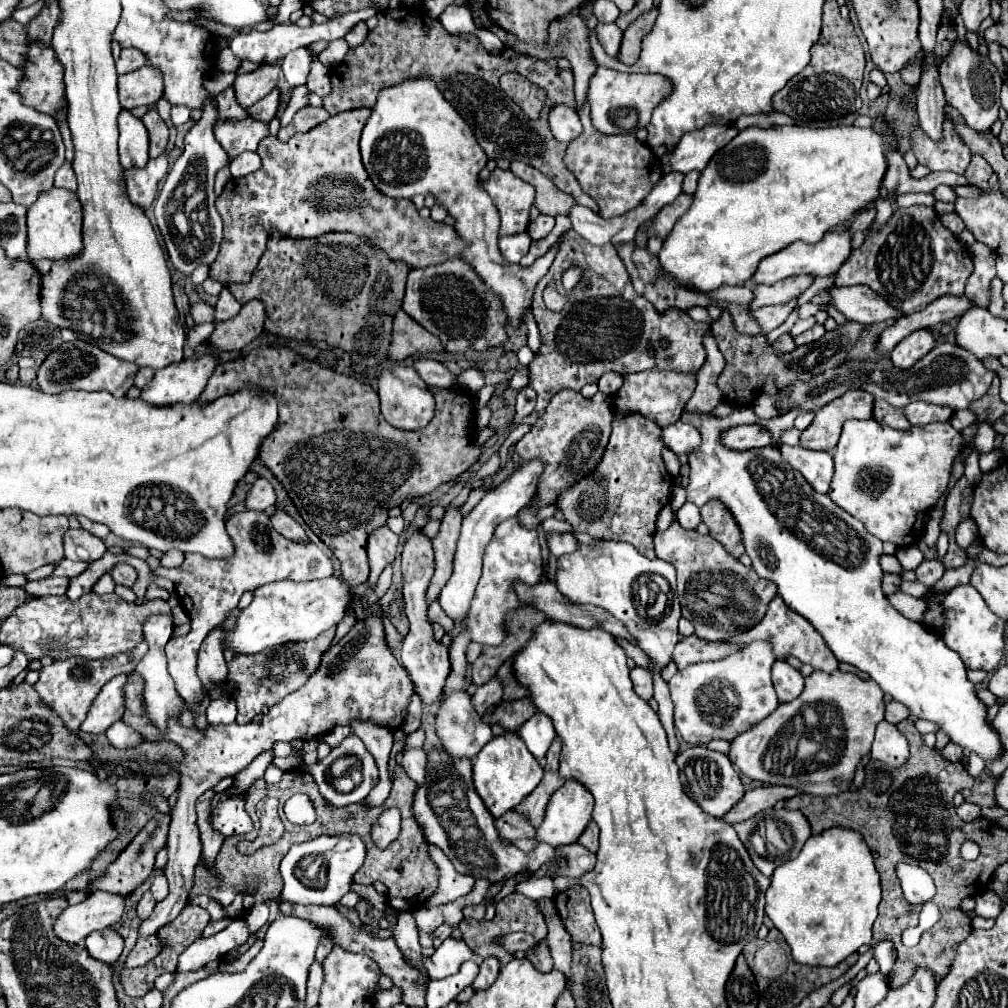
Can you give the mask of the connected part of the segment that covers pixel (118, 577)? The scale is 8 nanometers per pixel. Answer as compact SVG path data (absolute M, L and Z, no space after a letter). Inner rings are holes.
M126 562L114 564L114 568L110 570L110 576L114 578L116 584L122 584L122 586L134 586L134 582L138 578L136 570L130 564L126 564Z

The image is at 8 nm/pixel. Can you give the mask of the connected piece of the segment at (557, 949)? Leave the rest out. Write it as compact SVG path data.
M540 900L538 902L542 912L544 912L544 918L548 922L548 936L546 936L546 944L552 952L552 958L554 958L554 968L560 970L564 976L566 976L566 984L570 986L570 962L572 962L572 940L562 924L562 920L558 918L556 914L556 908L552 902L544 902Z

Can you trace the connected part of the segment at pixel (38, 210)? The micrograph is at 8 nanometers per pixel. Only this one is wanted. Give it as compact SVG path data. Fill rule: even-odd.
M52 188L52 194L40 194L40 202L28 208L28 244L26 252L32 262L36 260L62 260L74 258L82 252L82 206L74 192Z

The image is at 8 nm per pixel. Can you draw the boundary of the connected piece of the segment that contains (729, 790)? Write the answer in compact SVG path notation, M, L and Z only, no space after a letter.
M694 746L694 748L686 748L678 754L676 758L678 768L680 768L680 780L684 786L684 792L710 816L722 818L730 808L734 808L742 796L744 796L744 786L732 766L732 762L728 760L726 754L720 752L712 752L706 746Z

